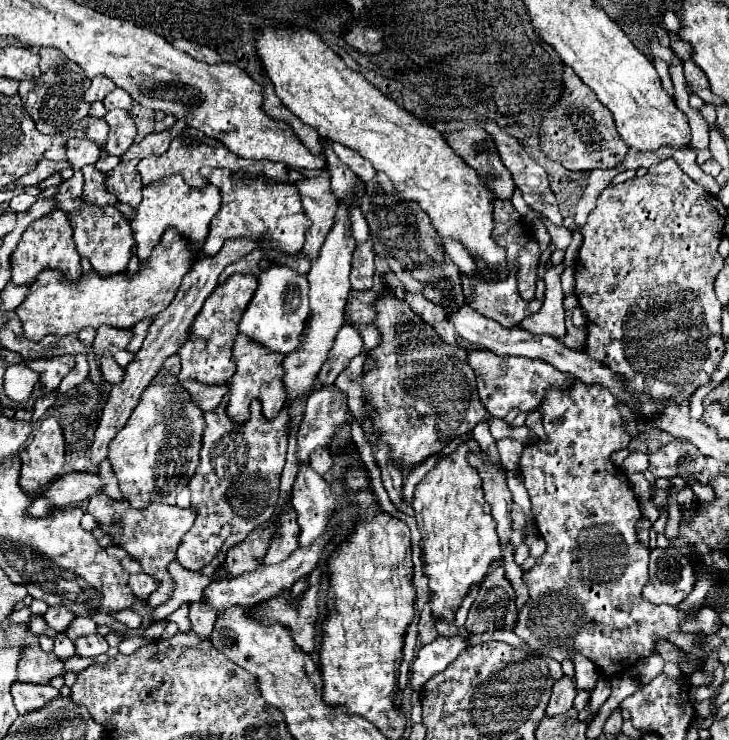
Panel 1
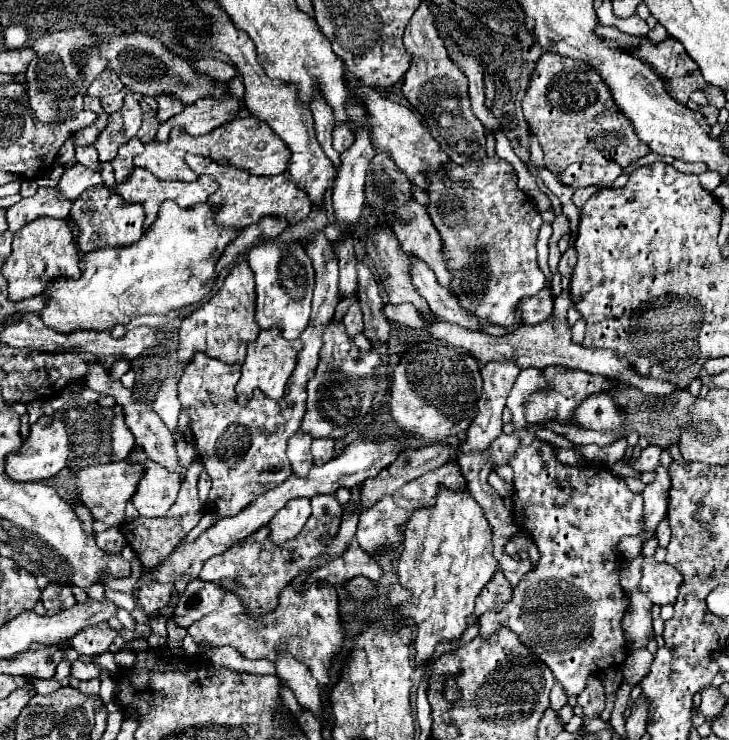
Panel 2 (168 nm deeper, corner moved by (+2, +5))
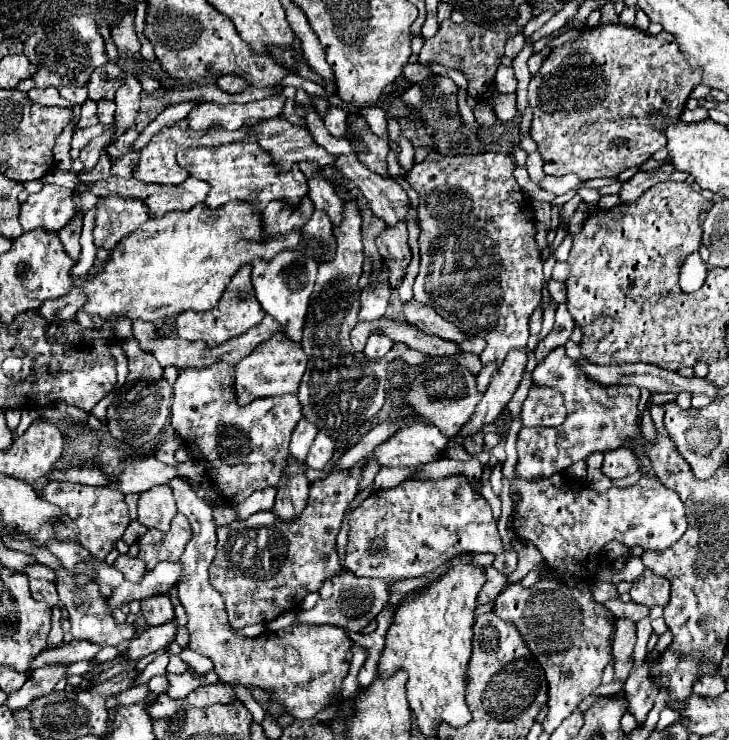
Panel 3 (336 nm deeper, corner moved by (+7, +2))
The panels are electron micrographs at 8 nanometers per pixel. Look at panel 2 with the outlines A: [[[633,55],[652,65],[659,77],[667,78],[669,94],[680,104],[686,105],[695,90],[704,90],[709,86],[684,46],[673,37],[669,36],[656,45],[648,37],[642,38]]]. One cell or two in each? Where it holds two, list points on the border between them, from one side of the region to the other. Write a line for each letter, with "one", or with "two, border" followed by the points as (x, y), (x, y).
A: one

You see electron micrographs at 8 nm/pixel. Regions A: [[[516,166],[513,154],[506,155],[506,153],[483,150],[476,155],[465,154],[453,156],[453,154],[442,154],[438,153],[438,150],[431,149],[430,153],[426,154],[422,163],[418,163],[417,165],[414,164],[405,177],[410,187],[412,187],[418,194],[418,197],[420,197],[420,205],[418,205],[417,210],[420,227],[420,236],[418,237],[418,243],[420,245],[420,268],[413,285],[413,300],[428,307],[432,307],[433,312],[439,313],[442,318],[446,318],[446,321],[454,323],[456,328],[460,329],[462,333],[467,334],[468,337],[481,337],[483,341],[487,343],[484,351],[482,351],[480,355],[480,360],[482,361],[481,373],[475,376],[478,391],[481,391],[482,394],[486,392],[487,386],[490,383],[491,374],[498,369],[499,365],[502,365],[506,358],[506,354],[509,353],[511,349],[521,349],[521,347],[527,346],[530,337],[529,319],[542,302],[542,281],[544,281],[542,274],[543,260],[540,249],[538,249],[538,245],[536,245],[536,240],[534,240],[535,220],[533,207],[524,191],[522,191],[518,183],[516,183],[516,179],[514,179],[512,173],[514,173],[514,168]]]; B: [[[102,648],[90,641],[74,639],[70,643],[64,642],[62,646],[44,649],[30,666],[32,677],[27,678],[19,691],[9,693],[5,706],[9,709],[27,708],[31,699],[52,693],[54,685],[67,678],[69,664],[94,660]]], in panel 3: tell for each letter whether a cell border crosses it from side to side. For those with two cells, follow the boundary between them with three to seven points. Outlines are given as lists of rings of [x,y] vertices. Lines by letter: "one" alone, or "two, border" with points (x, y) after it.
A: one
B: two, border (68, 664), (62, 662), (49, 663), (33, 670)

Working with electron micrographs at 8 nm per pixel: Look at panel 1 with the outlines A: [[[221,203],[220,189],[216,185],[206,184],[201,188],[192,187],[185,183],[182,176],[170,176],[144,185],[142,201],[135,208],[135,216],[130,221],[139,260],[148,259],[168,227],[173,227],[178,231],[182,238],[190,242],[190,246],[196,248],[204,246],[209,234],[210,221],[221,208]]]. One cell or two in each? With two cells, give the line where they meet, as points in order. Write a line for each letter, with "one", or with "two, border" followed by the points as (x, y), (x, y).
A: one

